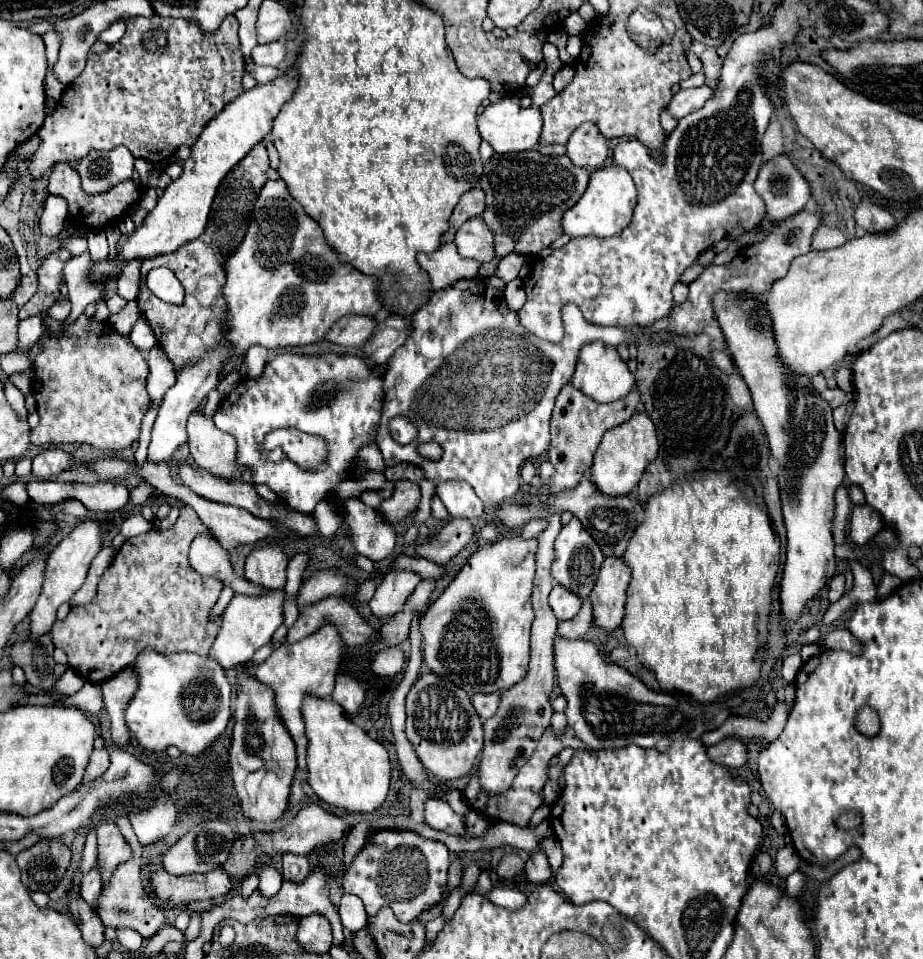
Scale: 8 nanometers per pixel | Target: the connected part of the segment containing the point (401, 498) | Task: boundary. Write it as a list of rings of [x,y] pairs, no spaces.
[[[397,481],[393,497],[383,501],[377,511],[385,521],[395,525],[397,521],[405,519],[407,515],[411,515],[417,509],[419,499],[421,499],[419,485],[415,485],[411,481]]]

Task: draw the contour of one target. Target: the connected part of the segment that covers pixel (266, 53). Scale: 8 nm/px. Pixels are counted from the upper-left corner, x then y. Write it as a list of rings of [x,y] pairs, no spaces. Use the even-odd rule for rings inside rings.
[[[281,41],[269,43],[269,45],[257,45],[253,49],[253,61],[257,65],[269,65],[269,67],[281,67],[285,59],[285,45]]]

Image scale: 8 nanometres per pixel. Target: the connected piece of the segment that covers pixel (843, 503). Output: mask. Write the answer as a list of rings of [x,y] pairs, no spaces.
[[[839,485],[837,491],[835,491],[835,519],[833,519],[833,539],[835,539],[835,543],[843,543],[843,539],[845,539],[845,527],[847,527],[851,509],[853,509],[853,503],[849,499],[847,487]]]

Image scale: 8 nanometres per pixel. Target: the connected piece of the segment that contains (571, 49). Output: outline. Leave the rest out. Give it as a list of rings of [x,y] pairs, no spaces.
[[[569,35],[566,50],[572,58],[576,59],[581,53],[585,41],[582,35]]]

